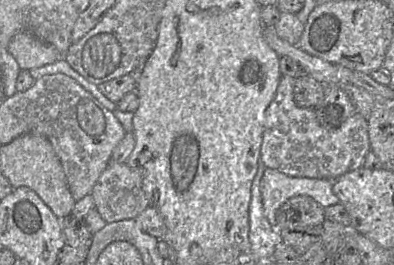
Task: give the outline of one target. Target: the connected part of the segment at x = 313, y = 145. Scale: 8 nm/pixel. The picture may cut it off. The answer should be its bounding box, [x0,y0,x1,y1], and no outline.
[260,76,371,180]

